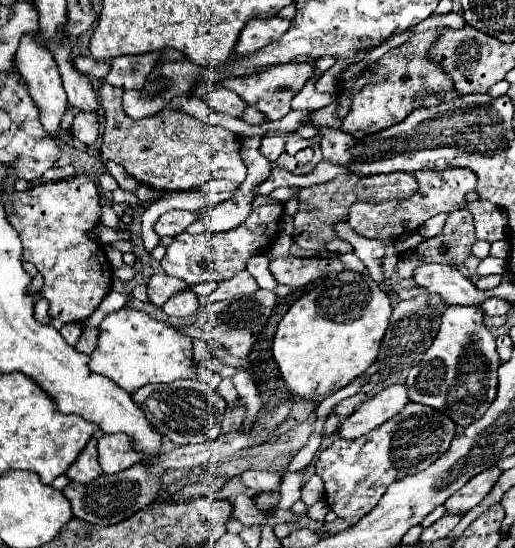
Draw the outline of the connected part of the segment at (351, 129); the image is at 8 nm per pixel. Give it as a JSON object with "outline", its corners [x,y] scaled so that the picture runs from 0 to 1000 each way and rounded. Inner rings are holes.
{"outline":[[[852,53],[802,64],[779,86],[751,93],[732,115],[724,115],[728,133],[720,148],[697,170],[685,173],[685,195],[670,214],[662,239],[685,250],[732,243],[783,221],[802,199],[817,192],[837,195],[856,188],[860,181],[887,177],[887,170],[880,170],[880,151],[864,141],[864,133],[849,119],[829,111],[833,82],[849,71],[849,64],[852,64]]]}

